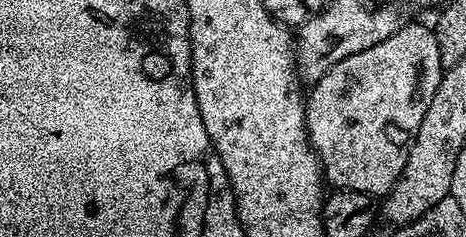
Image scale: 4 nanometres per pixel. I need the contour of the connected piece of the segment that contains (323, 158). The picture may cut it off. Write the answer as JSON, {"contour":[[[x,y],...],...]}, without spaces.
{"contour":[[[404,23],[397,34],[361,50],[361,54],[349,54],[337,66],[330,68],[320,80],[310,85],[305,96],[307,105],[307,140],[319,159],[326,183],[335,190],[363,192],[372,198],[382,198],[397,182],[401,170],[405,170],[411,143],[415,141],[421,118],[437,94],[445,69],[437,50],[437,38],[430,27],[423,24]]]}

